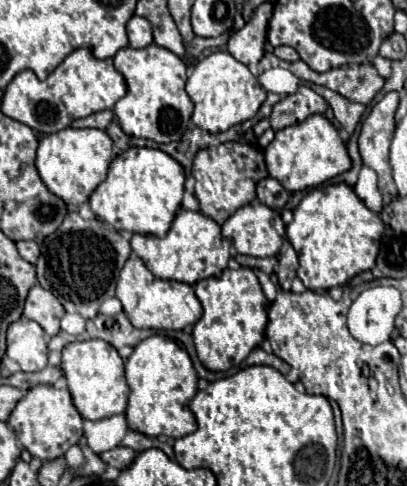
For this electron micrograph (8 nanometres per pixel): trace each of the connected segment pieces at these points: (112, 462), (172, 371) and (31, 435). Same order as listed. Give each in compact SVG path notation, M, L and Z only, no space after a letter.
M116 446L112 450L106 450L100 454L100 458L108 464L108 466L114 466L118 470L124 470L126 466L132 464L132 460L136 458L136 452L132 448L126 448L126 446Z
M158 334L142 340L126 360L126 380L130 386L126 418L132 430L166 438L182 438L196 430L196 416L188 404L198 392L198 374L188 352L176 340Z
M48 384L32 386L26 396L16 404L10 414L8 424L14 428L20 444L34 456L44 462L60 458L66 450L80 442L82 436L82 416L78 414L68 388L54 388Z

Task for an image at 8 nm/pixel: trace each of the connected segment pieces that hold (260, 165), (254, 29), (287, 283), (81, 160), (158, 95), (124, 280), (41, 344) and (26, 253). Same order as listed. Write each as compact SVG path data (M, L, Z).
M224 142L220 146L204 148L196 154L192 174L196 178L196 198L200 200L202 214L216 224L224 224L238 208L250 204L256 198L256 184L268 176L264 164L264 150L250 142Z
M264 2L242 30L228 40L228 52L242 64L258 64L264 56L264 40L268 32L268 18L272 16L272 2Z
M288 246L286 252L280 254L280 260L276 266L276 278L282 290L290 290L292 280L296 278L296 270L298 270L298 254L292 246Z
M64 128L56 134L44 136L36 154L36 170L46 184L46 188L62 198L68 206L80 206L88 202L90 194L96 190L100 182L106 180L108 166L112 162L112 140L104 130L96 128Z
M150 44L142 50L128 46L114 56L114 66L124 76L128 86L126 96L114 106L120 128L132 138L148 138L164 144L180 140L180 136L188 130L194 108L190 96L184 90L188 76L182 58L156 44Z
M130 254L126 266L120 272L120 278L116 284L116 298L122 302L124 312L128 320L132 320L134 328L182 330L190 324L196 324L202 316L202 304L196 298L190 284L156 278L136 254Z
M20 318L8 328L6 356L20 364L24 372L42 370L48 364L48 344L44 330L26 318Z
M16 242L16 246L18 246L18 252L20 252L20 256L24 260L28 260L30 264L36 264L38 254L40 254L36 242Z

